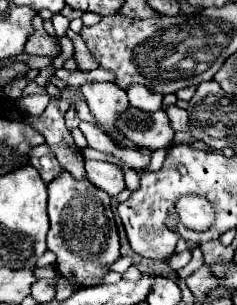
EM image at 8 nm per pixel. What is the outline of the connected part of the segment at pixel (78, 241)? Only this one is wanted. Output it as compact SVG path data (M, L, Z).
M62 171L52 179L52 183L48 183L48 215L48 249L58 255L58 271L76 287L102 279L108 273L108 265L120 257L118 231L110 211L110 195L94 187L90 181L72 179L68 171Z

